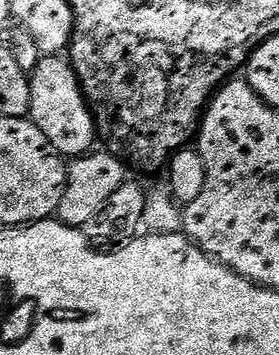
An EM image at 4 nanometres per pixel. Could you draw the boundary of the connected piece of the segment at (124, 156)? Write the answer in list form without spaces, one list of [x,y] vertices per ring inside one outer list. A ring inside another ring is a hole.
[[[154,45],[142,47],[142,57],[138,51],[130,51],[130,55],[81,55],[69,53],[69,62],[78,74],[78,84],[90,104],[90,113],[94,116],[94,126],[99,140],[106,142],[105,150],[122,160],[127,168],[138,171],[158,171],[167,166],[171,155],[183,150],[186,143],[195,138],[200,130],[202,116],[214,97],[214,92],[231,77],[239,74],[238,67],[229,54],[222,59],[190,59],[182,69],[172,71],[160,77],[160,71],[166,71],[164,55],[154,57]]]

